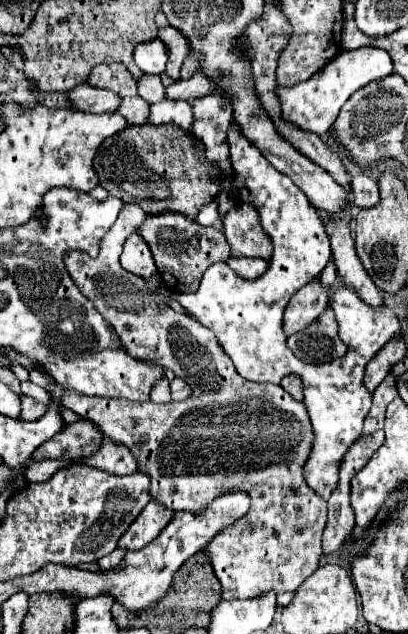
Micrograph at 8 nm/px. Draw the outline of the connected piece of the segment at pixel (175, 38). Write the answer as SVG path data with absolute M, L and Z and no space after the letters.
M166 27L166 29L160 29L158 39L164 41L166 51L168 51L166 75L168 75L172 81L178 81L178 79L180 79L180 65L182 65L182 61L184 61L186 55L188 55L186 37L182 37L180 31L174 31L174 27Z

